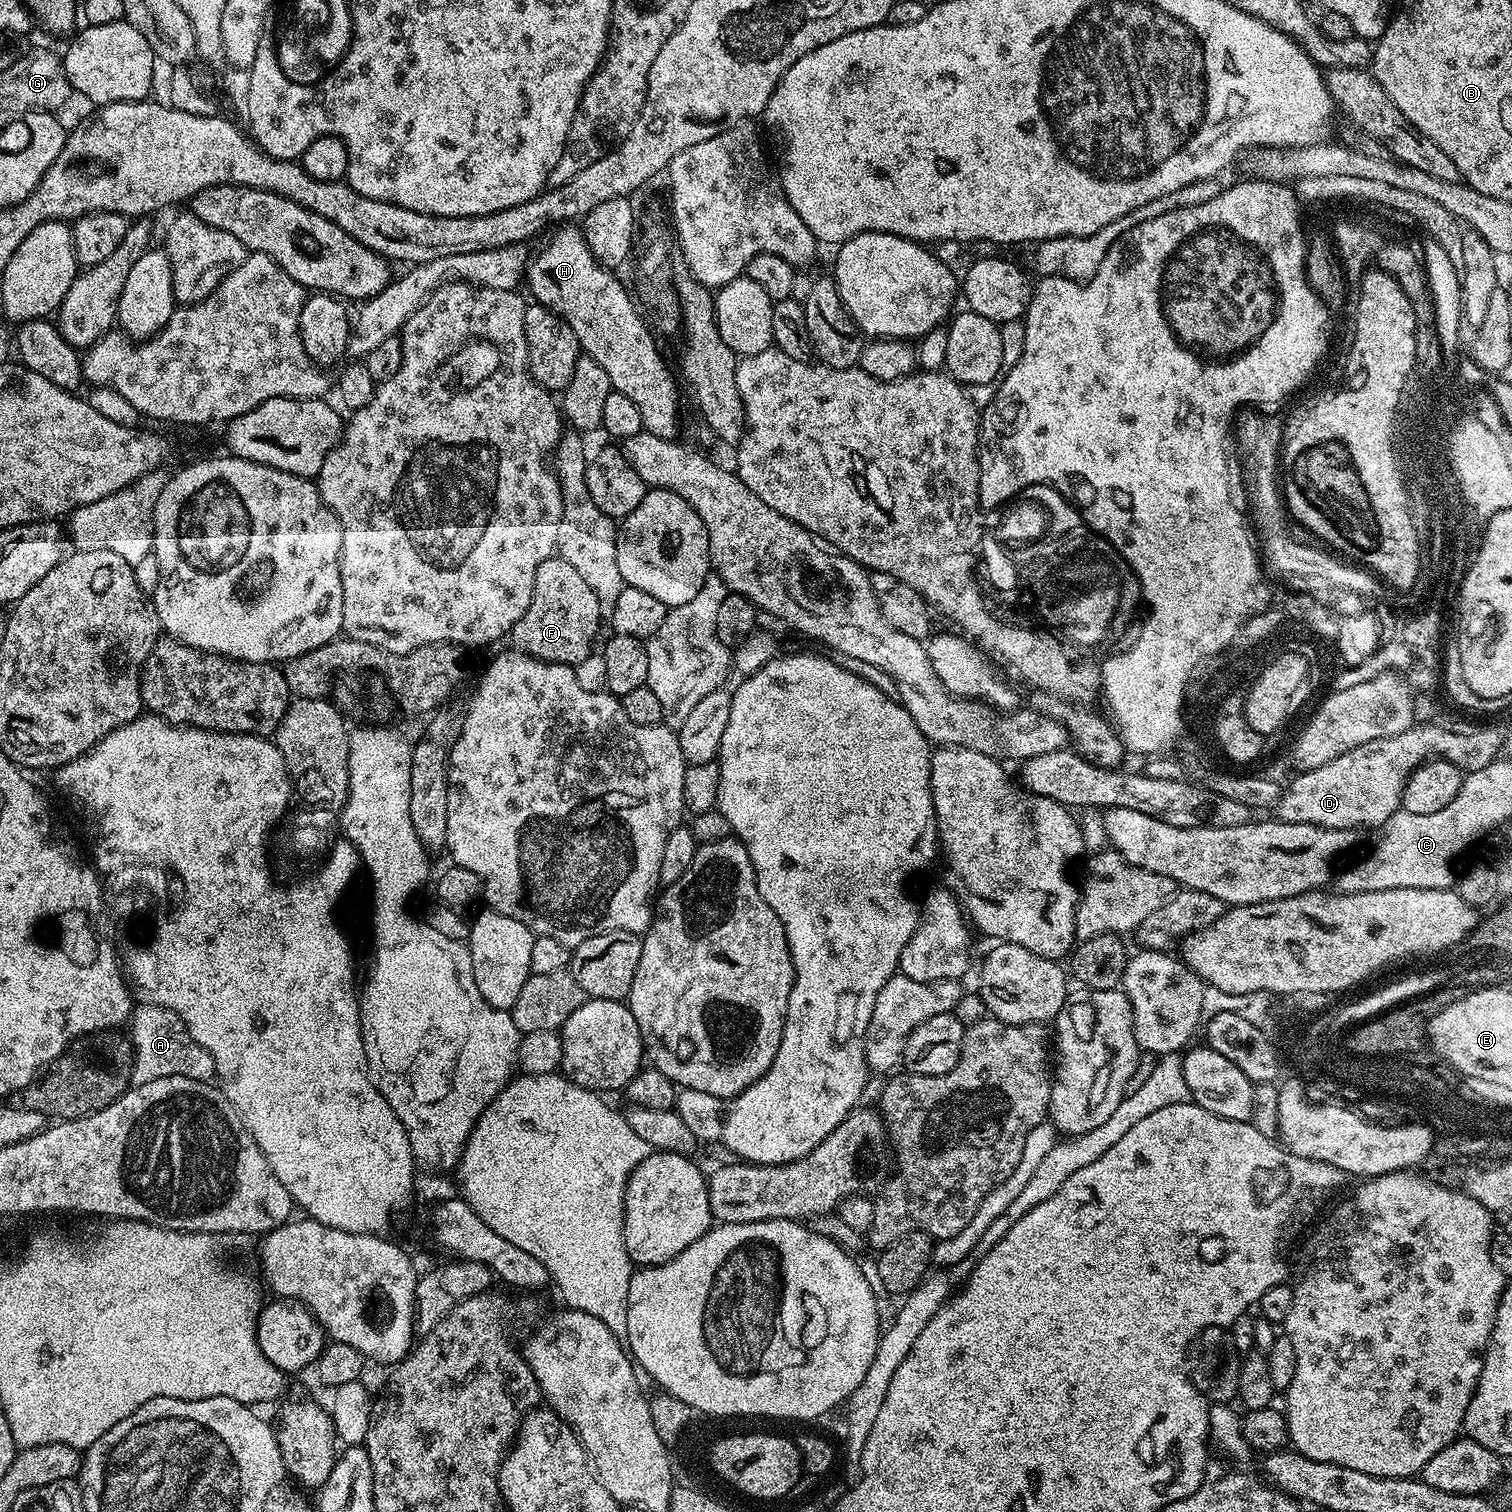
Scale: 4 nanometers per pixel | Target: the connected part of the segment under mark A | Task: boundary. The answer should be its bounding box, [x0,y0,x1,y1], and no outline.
[130,1003,216,1084]

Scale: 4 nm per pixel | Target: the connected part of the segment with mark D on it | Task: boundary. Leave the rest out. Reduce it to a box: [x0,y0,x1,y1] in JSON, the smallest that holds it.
[1275,720,1500,829]

